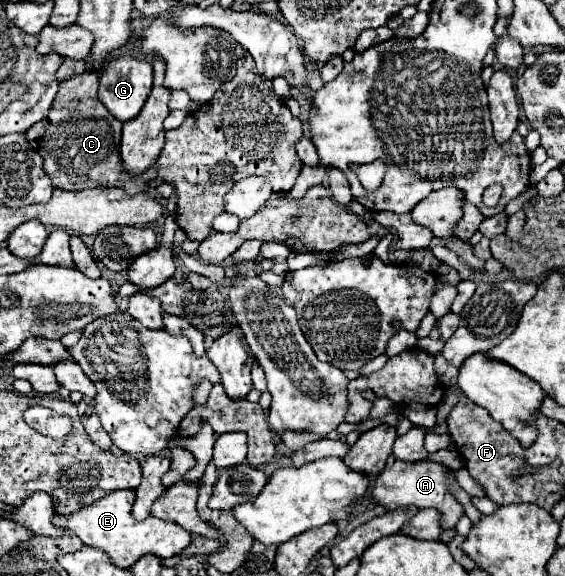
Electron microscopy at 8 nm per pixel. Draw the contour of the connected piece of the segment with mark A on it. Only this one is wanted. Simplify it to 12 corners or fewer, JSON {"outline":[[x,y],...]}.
{"outline":[[391,455],[371,497],[387,511],[415,505],[453,529],[463,507],[445,465]]}

